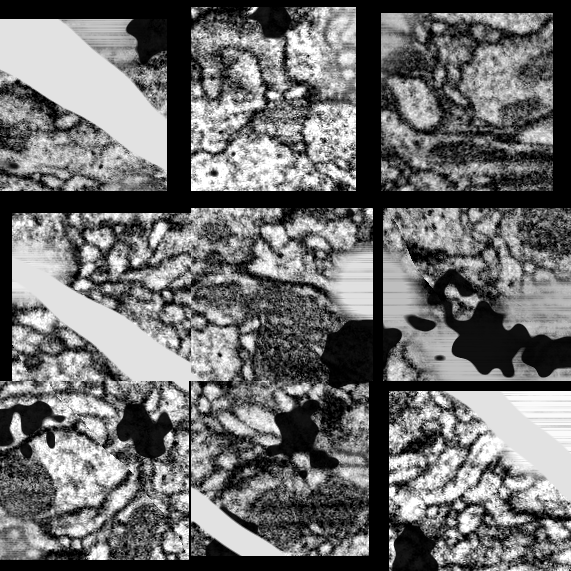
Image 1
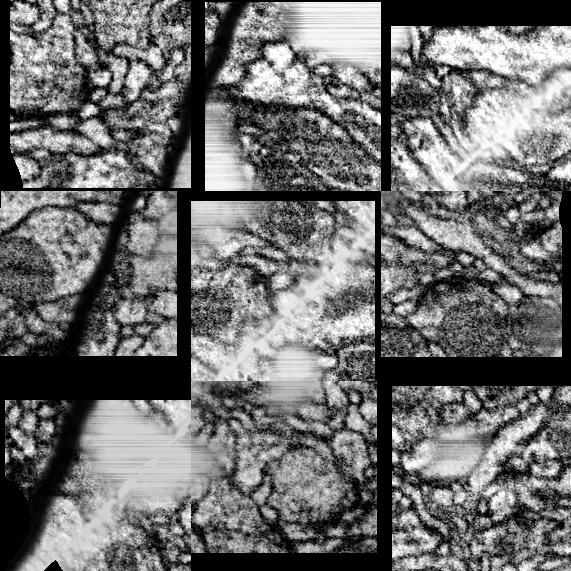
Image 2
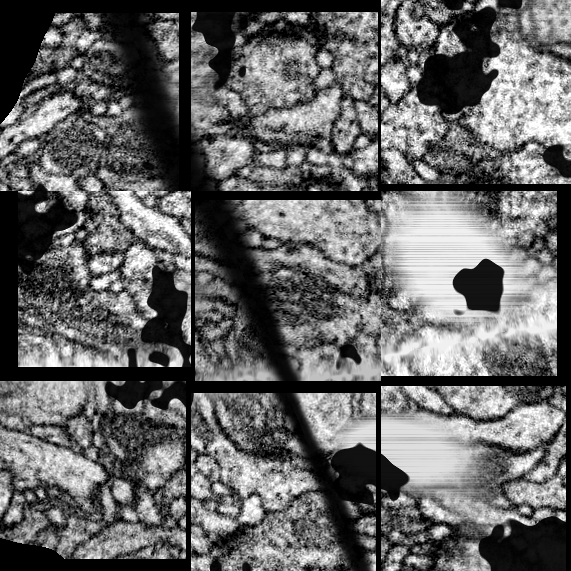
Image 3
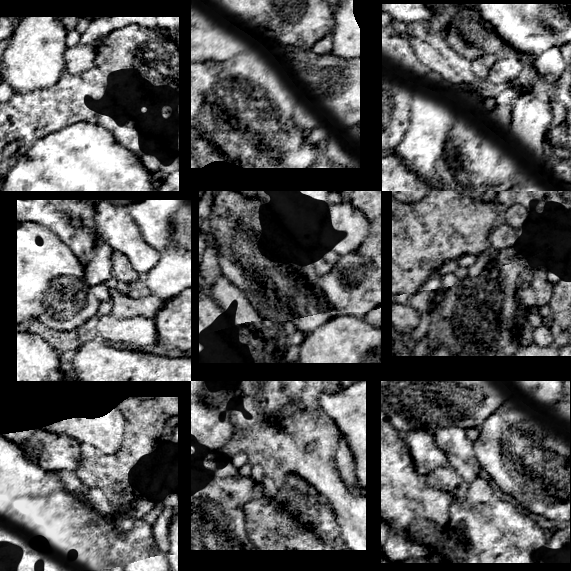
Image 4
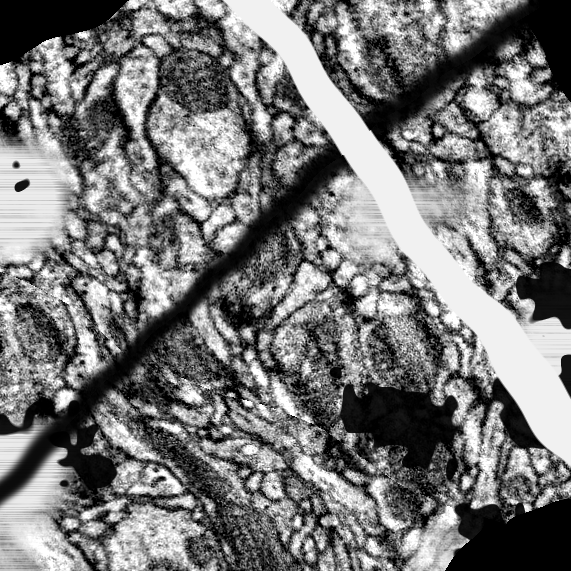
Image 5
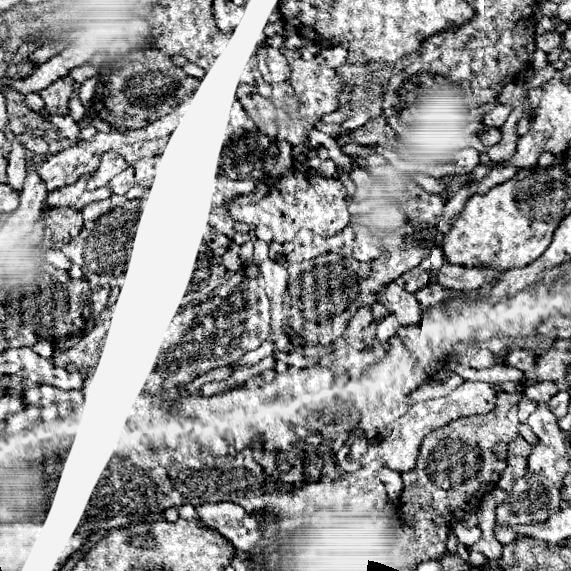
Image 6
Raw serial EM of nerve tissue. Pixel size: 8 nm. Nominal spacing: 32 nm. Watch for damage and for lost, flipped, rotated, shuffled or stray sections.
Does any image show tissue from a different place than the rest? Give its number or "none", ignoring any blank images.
4

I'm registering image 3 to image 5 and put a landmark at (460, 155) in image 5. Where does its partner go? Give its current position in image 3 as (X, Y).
(338, 122)

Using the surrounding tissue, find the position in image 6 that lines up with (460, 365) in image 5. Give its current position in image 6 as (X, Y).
(82, 207)

